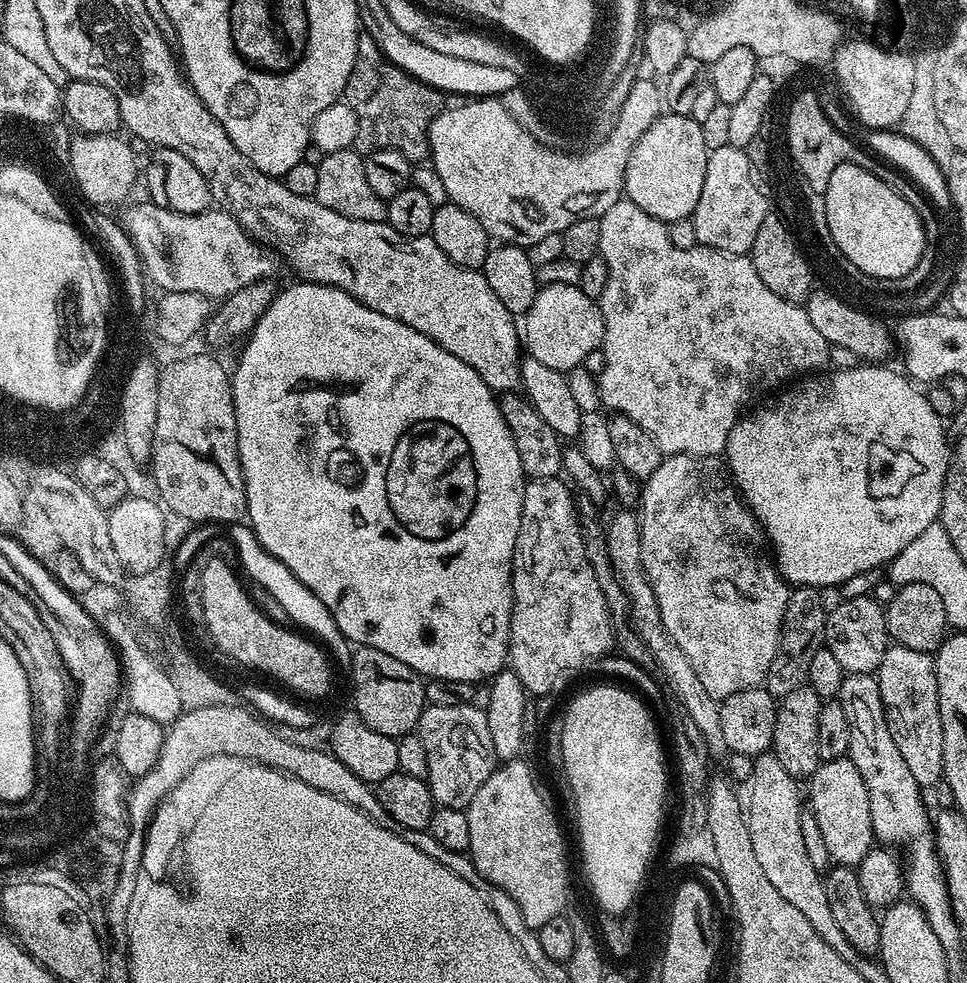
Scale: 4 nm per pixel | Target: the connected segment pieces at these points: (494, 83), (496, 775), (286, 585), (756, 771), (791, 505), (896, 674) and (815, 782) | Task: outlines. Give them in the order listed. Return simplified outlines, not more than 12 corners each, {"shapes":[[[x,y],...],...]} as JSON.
{"shapes":[[[360,9],[363,31],[394,66],[432,80],[464,80],[464,98],[500,98],[517,73],[438,54],[391,19]],[[501,763],[468,803],[467,853],[537,929],[568,860],[531,770]],[[247,523],[230,544],[245,577],[295,627],[349,665],[351,643],[321,600],[258,542]],[[753,759],[746,802],[762,872],[840,958],[845,935],[803,843],[797,779]],[[864,362],[741,415],[723,451],[789,585],[939,521],[945,421]],[[893,643],[874,675],[914,782],[944,778],[933,653]],[[825,760],[806,800],[833,865],[874,847],[858,766]]]}

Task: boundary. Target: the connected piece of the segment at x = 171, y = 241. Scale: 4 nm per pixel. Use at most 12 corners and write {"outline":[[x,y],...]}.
{"outline":[[129,203],[122,225],[160,290],[220,302],[277,257],[230,213]]}

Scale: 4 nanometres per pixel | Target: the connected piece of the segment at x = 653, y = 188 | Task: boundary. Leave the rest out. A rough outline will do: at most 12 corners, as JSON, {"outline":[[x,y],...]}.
{"outline":[[661,114],[630,150],[624,196],[655,220],[698,206],[708,147]]}

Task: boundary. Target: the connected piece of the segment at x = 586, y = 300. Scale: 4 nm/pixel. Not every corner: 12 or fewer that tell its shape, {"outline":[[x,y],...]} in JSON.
{"outline":[[579,284],[537,287],[522,316],[527,355],[579,369],[604,343]]}

